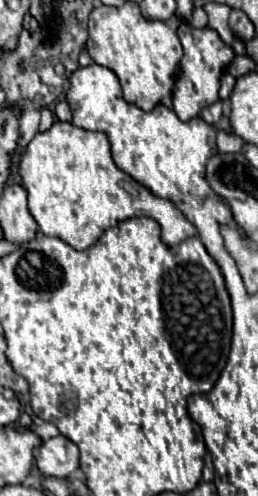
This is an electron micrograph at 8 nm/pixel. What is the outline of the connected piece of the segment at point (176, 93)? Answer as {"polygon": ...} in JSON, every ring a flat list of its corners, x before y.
{"polygon":[[181,23,177,29,177,35,183,43,185,55,181,59,181,73,177,75,175,89,173,89,173,109,181,121,189,121,197,117,203,107,209,107,219,99,217,93,219,93,219,81,221,81,223,69,235,57,235,53,219,39,217,31,209,27,197,29,189,23]]}

